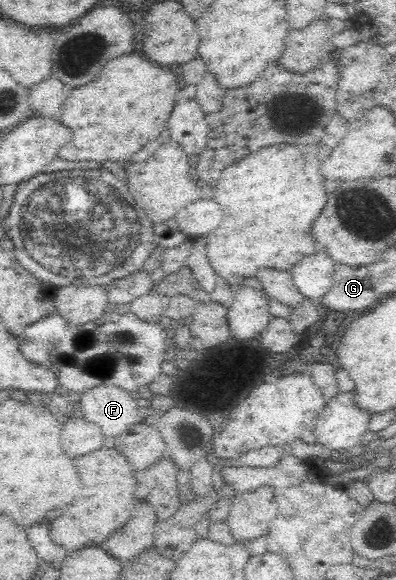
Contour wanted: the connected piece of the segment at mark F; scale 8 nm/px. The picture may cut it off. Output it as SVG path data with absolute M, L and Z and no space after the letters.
M96 386L82 394L80 410L88 422L97 424L106 438L118 438L136 424L140 405L117 386Z

